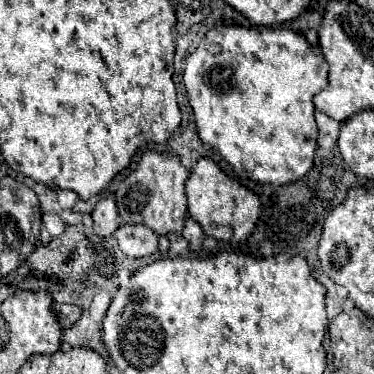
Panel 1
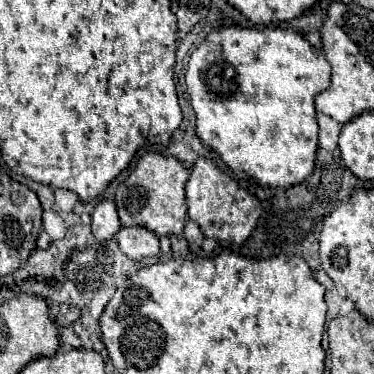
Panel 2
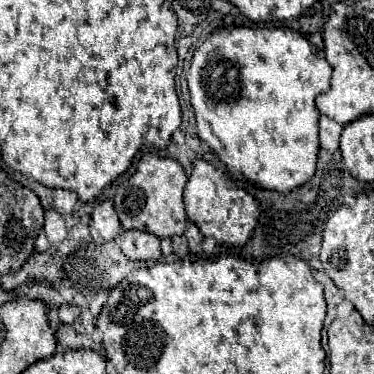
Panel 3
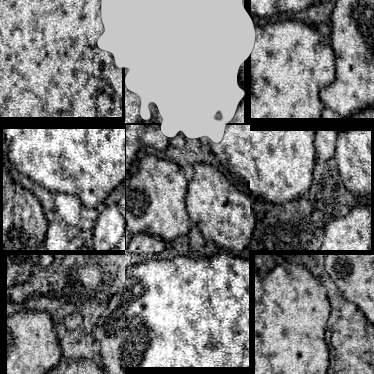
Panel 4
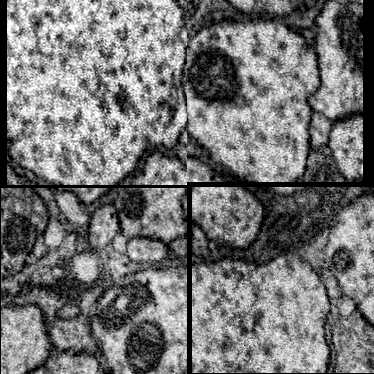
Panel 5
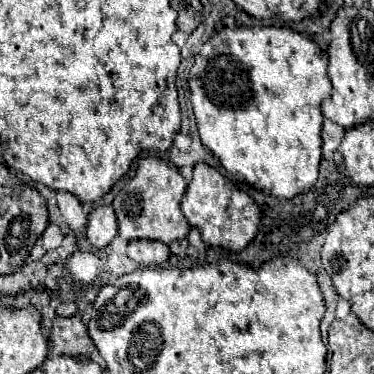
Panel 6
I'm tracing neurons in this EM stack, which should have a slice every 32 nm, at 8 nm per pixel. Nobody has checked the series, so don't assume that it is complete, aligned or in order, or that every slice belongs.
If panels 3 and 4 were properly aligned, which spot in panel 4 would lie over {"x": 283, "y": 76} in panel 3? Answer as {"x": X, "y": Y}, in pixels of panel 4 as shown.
{"x": 288, "y": 69}

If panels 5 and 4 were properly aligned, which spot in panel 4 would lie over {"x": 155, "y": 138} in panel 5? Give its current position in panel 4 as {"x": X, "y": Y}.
{"x": 146, "y": 140}

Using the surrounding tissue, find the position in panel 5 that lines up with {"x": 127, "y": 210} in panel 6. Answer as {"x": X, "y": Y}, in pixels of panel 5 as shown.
{"x": 128, "y": 210}

